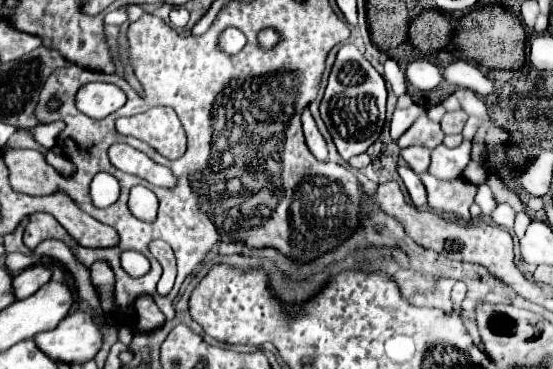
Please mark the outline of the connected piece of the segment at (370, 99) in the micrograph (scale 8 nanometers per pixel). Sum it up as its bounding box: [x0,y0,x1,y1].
[321,45,387,161]

